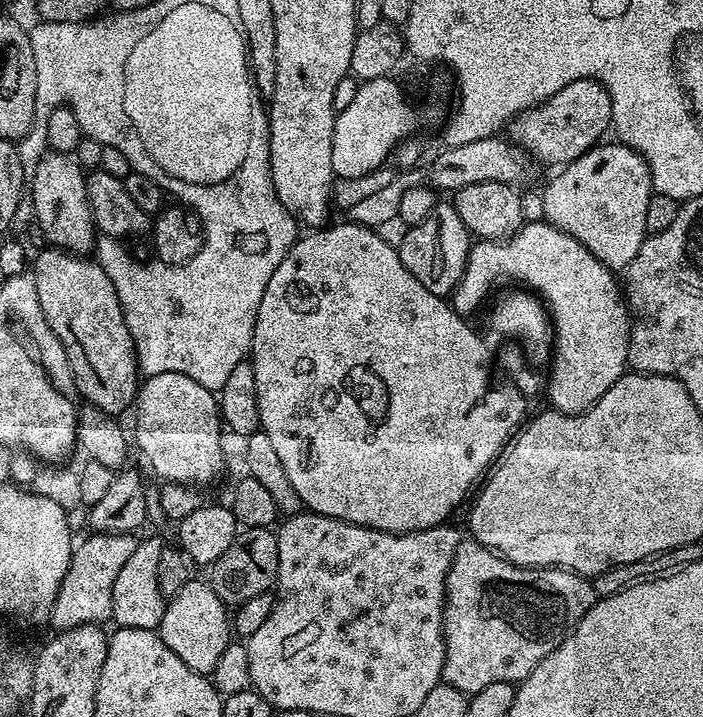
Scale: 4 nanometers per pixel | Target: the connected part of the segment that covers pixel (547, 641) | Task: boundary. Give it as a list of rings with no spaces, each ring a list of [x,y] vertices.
[[[465,539],[458,546],[454,558],[450,562],[450,570],[446,574],[446,590],[444,591],[444,675],[443,683],[452,684],[458,690],[466,693],[486,690],[490,682],[506,682],[516,684],[525,680],[528,675],[563,642],[570,629],[581,620],[590,610],[590,606],[596,604],[598,597],[592,589],[592,580],[586,576],[580,576],[576,572],[568,572],[565,568],[523,568],[517,564],[511,564],[509,560],[502,559],[496,552],[491,552],[486,546],[482,546],[476,540]]]

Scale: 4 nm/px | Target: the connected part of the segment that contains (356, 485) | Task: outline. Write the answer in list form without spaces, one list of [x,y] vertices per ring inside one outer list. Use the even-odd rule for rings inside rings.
[[[351,222],[343,223],[333,223],[331,226],[309,231],[309,236],[301,235],[286,254],[286,258],[282,258],[278,270],[270,274],[266,290],[262,290],[262,302],[258,302],[250,353],[254,382],[258,386],[260,431],[266,434],[266,438],[270,438],[274,451],[278,453],[278,462],[282,462],[282,467],[286,470],[286,478],[290,478],[294,490],[298,490],[300,503],[307,511],[390,534],[406,534],[434,528],[443,525],[447,521],[444,519],[464,499],[469,499],[478,481],[489,471],[488,460],[495,461],[498,454],[503,453],[506,448],[504,435],[510,430],[498,413],[498,401],[486,394],[481,339],[500,344],[500,340],[508,340],[508,336],[524,336],[524,340],[528,340],[528,352],[524,352],[524,360],[539,358],[551,361],[554,355],[554,333],[550,316],[540,297],[531,291],[504,290],[495,297],[496,305],[488,312],[488,321],[484,324],[482,336],[476,332],[448,332],[449,301],[434,298],[431,292],[424,290],[418,278],[414,278],[414,274],[410,274],[410,270],[402,266],[397,245],[393,241],[391,244],[390,241],[383,240],[377,229]]]

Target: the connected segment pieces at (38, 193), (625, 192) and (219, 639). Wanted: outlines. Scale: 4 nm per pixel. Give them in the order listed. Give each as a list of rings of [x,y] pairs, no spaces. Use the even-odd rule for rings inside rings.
[[[49,151],[47,155],[30,172],[30,196],[32,192],[35,223],[40,224],[49,245],[73,254],[91,253],[98,233],[96,224],[92,221],[92,211],[86,194],[86,172],[75,155],[54,151]]]
[[[619,142],[608,143],[597,144],[557,171],[560,173],[549,182],[544,192],[542,216],[547,223],[553,224],[570,238],[582,242],[582,246],[586,246],[586,250],[590,250],[598,262],[613,270],[623,270],[630,262],[634,262],[634,254],[638,254],[642,242],[649,235],[646,230],[646,205],[654,193],[648,163],[640,157],[640,153]]]
[[[193,578],[165,603],[158,631],[162,642],[166,642],[166,646],[170,646],[170,650],[190,666],[190,670],[211,674],[214,666],[218,666],[222,650],[226,650],[230,643],[230,612],[212,585]]]

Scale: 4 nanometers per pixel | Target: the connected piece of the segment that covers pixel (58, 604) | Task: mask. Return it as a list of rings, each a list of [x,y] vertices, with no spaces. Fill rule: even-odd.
[[[98,532],[88,534],[84,541],[72,549],[70,566],[58,594],[54,598],[50,624],[53,629],[63,630],[83,624],[100,624],[112,615],[114,582],[122,570],[122,565],[134,554],[137,537],[130,532]]]

